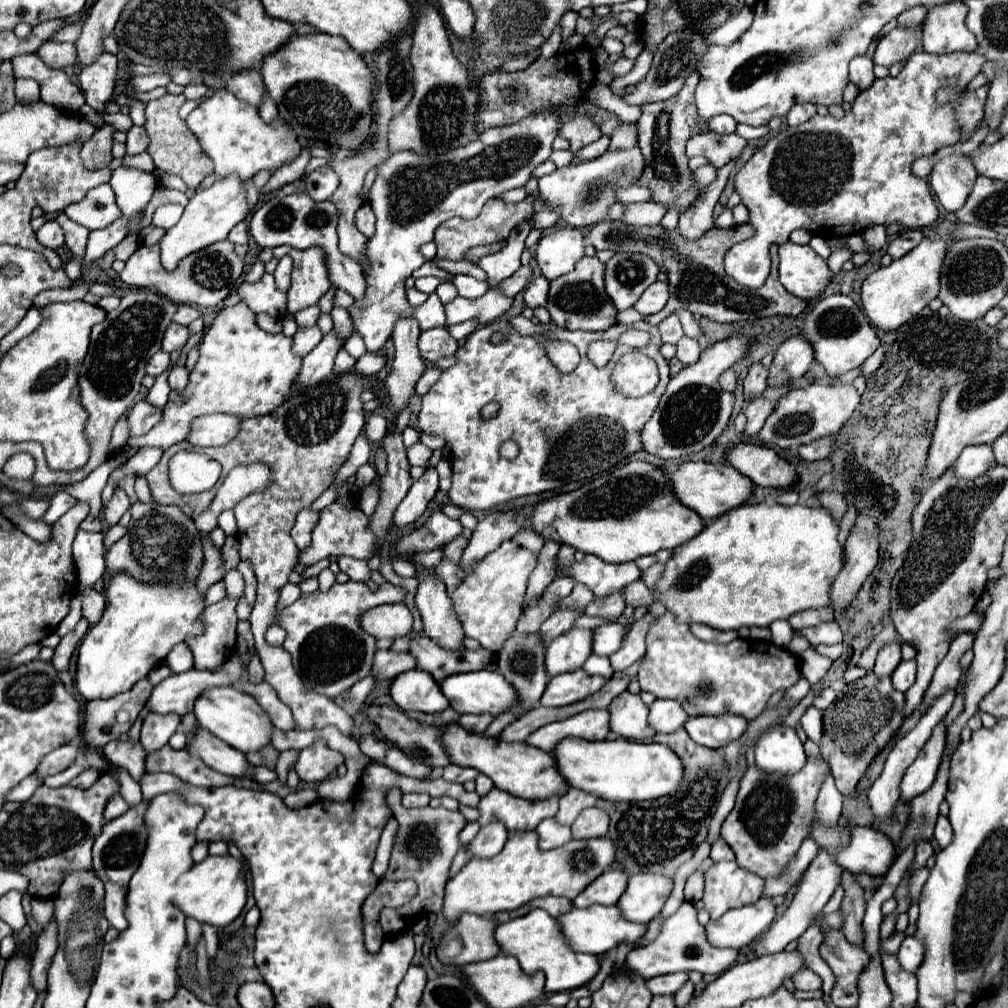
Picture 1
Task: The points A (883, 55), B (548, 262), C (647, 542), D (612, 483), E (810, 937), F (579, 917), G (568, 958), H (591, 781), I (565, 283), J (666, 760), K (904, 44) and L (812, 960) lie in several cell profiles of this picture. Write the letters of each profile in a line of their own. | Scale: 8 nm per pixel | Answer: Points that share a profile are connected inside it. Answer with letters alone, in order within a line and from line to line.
A K
B
C D
E L
F
G
H J
I

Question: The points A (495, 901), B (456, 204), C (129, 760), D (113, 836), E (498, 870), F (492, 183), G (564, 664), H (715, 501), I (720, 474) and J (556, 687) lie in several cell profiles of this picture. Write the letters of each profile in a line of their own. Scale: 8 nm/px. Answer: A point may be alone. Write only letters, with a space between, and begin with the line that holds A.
A E
B F
C
D
G
H I
J

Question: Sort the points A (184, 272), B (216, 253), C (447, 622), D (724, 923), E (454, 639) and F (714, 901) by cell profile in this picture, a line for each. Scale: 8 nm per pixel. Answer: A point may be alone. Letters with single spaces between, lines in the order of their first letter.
A B
C E
D
F

